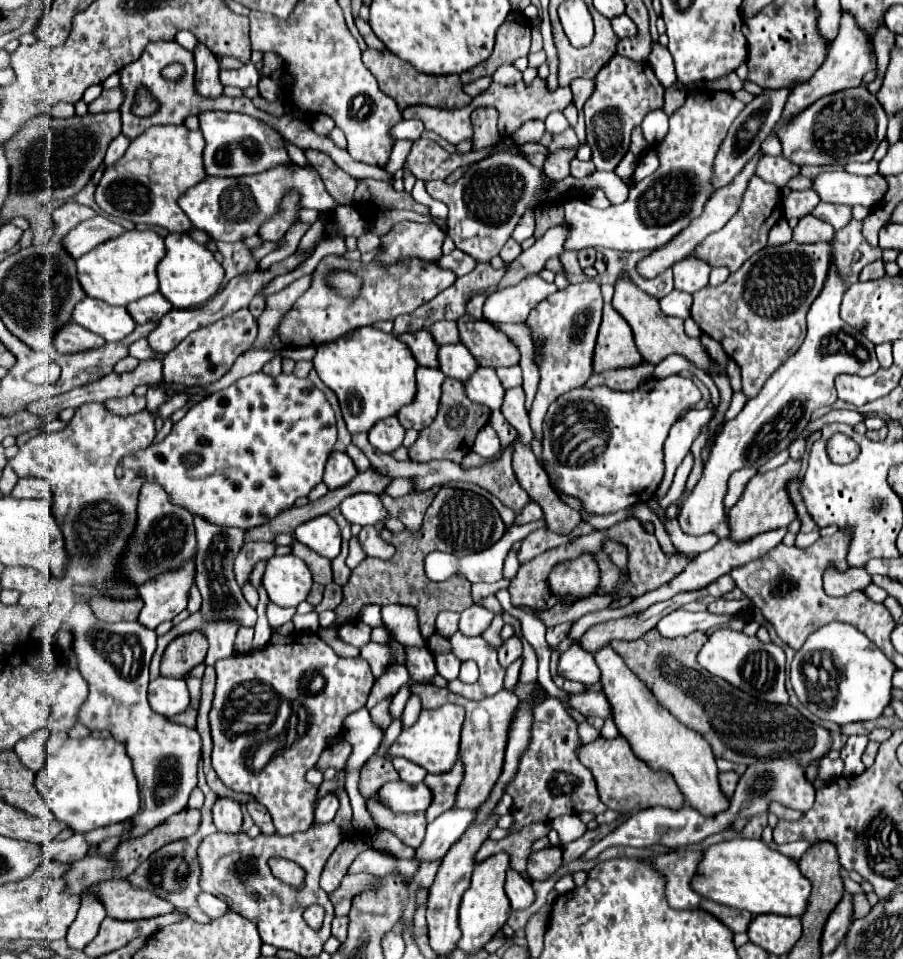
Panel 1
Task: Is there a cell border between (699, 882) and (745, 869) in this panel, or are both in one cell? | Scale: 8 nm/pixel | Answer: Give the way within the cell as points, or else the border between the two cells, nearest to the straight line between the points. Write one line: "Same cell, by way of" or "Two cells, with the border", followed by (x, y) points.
Same cell, by way of (725, 876)

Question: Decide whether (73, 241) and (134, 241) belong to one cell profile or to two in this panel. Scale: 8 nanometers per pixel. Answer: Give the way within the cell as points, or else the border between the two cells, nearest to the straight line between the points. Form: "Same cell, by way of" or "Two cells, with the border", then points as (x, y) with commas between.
Two cells, with the border (75, 261), (96, 248), (96, 246), (103, 244), (106, 240), (114, 239), (116, 236), (120, 236), (120, 234), (127, 231)

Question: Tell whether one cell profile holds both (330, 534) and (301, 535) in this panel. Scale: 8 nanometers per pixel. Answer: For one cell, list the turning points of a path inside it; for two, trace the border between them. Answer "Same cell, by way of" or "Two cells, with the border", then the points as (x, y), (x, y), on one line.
Same cell, by way of (320, 541)

